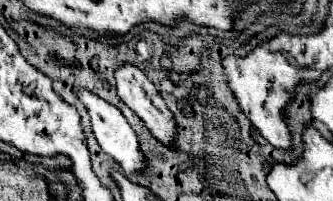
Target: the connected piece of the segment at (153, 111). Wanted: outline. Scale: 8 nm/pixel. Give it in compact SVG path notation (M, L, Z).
M121 66L115 72L119 98L143 120L149 132L163 144L177 144L177 122L155 84L135 66Z

